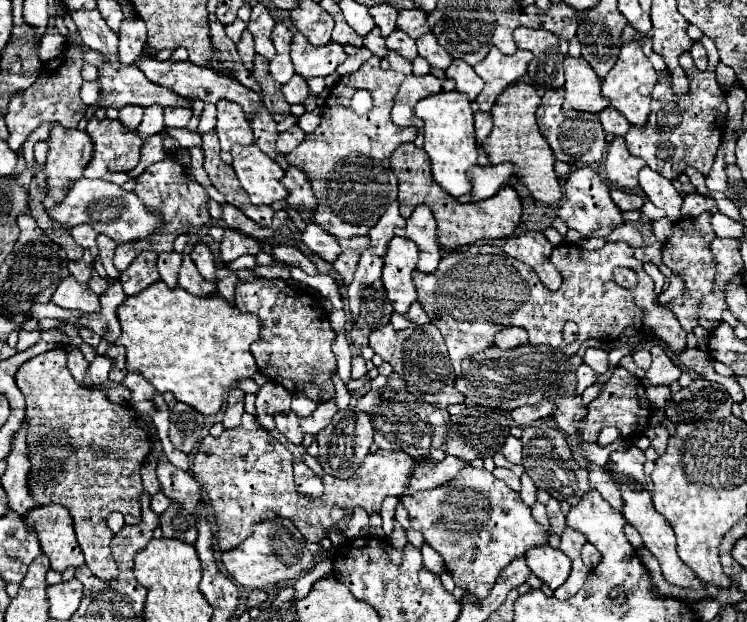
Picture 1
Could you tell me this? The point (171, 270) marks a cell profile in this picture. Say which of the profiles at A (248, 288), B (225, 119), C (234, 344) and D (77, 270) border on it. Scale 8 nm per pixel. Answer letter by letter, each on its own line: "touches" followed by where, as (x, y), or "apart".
A: apart
B: apart
C: touches (167, 285)
D: apart

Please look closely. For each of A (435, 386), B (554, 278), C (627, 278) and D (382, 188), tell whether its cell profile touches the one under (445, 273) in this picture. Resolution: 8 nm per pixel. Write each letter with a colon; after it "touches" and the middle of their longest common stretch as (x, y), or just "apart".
A: touches (443, 340)
B: touches (533, 271)
C: touches (619, 283)
D: apart

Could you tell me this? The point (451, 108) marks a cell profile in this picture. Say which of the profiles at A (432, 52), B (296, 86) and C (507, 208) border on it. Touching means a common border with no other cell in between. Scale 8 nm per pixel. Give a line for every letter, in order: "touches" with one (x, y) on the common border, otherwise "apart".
A: apart
B: apart
C: touches (432, 174)

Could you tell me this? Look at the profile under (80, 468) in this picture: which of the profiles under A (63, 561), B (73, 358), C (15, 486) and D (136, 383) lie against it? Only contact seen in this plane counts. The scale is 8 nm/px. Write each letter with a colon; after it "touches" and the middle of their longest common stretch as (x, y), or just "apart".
A: touches (72, 523)
B: touches (69, 370)
C: touches (29, 464)
D: touches (133, 409)

